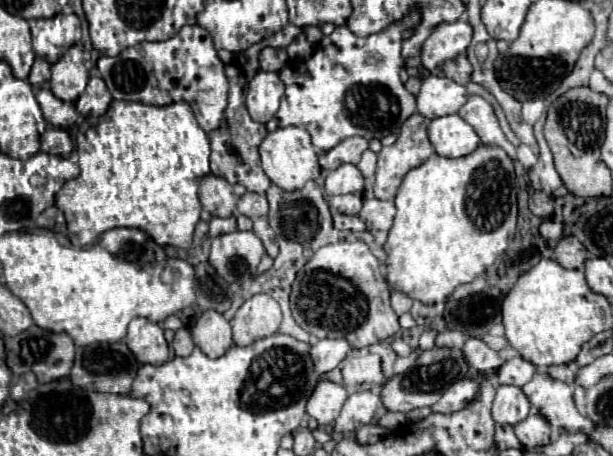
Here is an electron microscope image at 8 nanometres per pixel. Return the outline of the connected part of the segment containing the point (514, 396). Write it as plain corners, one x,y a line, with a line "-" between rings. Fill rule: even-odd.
499,385
493,401
493,419
497,423
515,425
523,421
531,411
527,395
517,385

